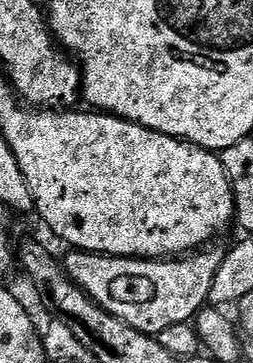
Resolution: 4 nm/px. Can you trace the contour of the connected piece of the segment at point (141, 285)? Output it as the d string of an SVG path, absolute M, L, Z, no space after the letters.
M211 244L205 252L170 258L115 258L112 254L90 254L75 250L65 258L67 275L105 312L125 320L137 332L158 336L173 324L191 322L209 302L209 288L221 268L224 247Z

